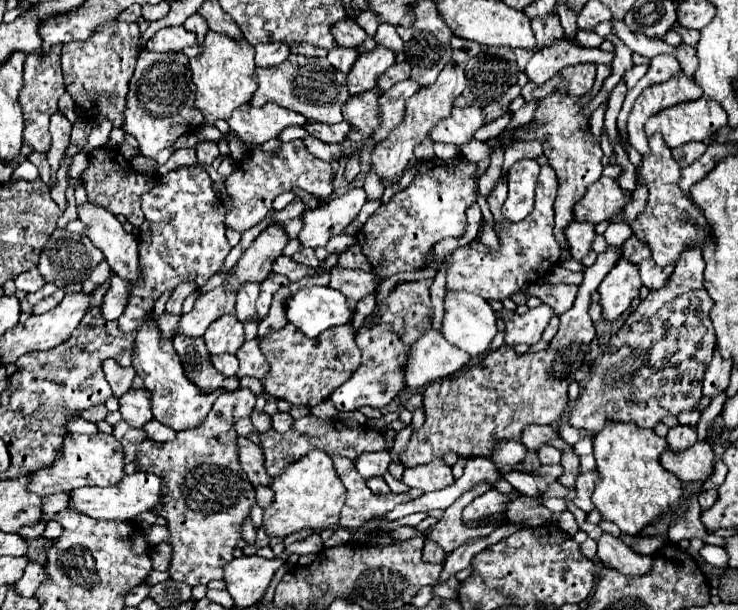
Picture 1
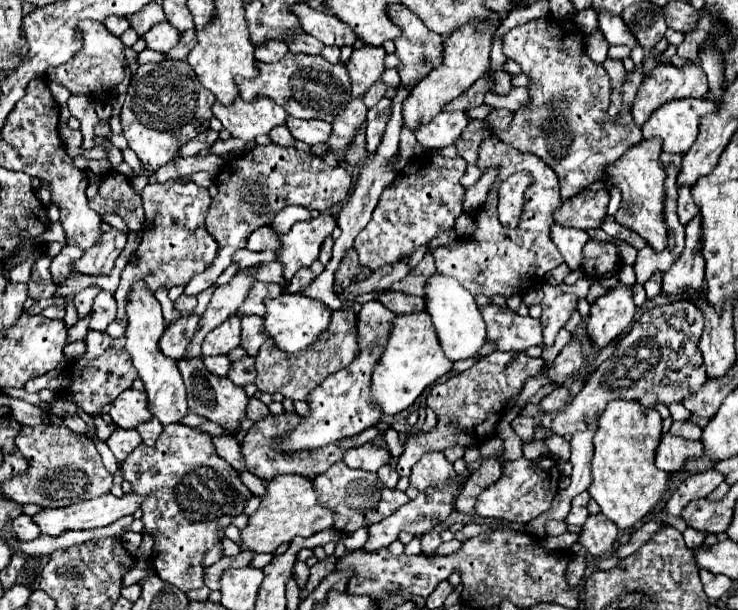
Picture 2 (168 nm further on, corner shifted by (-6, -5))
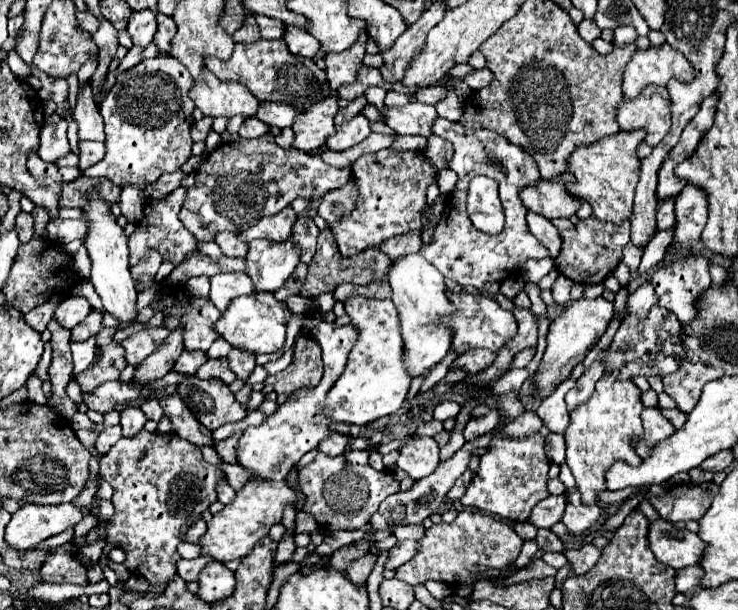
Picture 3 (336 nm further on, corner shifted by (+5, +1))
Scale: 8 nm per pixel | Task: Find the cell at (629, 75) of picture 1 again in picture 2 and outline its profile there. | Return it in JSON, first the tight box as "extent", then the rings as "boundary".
{"extent":[598,11,640,49],"boundary":[[[600,11],[598,19],[600,19],[600,31],[604,33],[608,45],[626,45],[630,49],[634,49],[634,47],[640,45],[636,41],[636,37],[628,31],[626,23],[620,17],[608,15],[606,11]]]}

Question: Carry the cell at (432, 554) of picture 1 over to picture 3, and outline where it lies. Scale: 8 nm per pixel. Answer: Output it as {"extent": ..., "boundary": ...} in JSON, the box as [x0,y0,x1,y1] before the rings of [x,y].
{"extent":[393,525,425,541],"boundary":[[[401,525],[397,527],[393,533],[397,537],[397,541],[405,541],[405,539],[413,539],[413,541],[419,541],[423,537],[421,529],[425,529],[423,525]]]}

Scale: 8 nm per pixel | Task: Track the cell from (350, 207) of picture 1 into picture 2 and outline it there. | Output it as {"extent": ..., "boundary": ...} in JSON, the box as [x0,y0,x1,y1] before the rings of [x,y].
{"extent":[278,213,336,281],"boundary":[[[322,213],[318,219],[294,223],[292,229],[282,235],[282,249],[278,249],[278,261],[284,265],[284,277],[290,281],[300,267],[318,259],[320,247],[326,237],[336,229],[336,215]]]}

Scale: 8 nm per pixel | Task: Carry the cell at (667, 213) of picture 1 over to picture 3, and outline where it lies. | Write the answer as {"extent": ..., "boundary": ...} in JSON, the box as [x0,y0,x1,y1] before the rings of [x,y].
{"extent":[567,131,645,225],"boundary":[[[619,131],[609,137],[601,137],[591,145],[575,147],[567,159],[567,169],[575,181],[567,183],[569,195],[585,201],[593,207],[593,215],[601,221],[621,225],[633,215],[633,189],[637,185],[639,159],[635,155],[637,145],[645,139],[645,131]]]}

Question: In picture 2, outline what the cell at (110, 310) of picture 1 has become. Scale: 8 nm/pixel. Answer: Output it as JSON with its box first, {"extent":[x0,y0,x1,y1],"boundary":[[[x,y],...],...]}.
{"extent":[90,291,116,331],"boundary":[[[100,291],[98,297],[94,299],[90,329],[104,331],[104,327],[108,327],[114,319],[116,319],[116,299],[114,299],[114,293],[112,291]]]}

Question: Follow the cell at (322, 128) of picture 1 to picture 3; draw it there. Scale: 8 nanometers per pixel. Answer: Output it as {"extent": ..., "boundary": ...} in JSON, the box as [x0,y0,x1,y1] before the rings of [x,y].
{"extent":[255,101,299,129],"boundary":[[[265,101],[259,103],[259,109],[255,113],[255,117],[267,125],[275,125],[279,129],[283,127],[291,127],[295,117],[299,115],[299,111],[295,111],[291,105],[285,103],[273,103],[273,101]]]}

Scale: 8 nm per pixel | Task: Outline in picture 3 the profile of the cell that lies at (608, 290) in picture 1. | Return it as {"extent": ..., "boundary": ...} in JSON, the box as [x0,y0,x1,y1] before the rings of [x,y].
{"extent":[533,297,613,401],"boundary":[[[597,297],[597,299],[579,299],[575,301],[571,307],[567,307],[549,327],[549,333],[547,333],[547,347],[545,347],[545,353],[543,353],[543,359],[537,367],[537,373],[535,373],[535,391],[533,391],[533,397],[543,401],[547,399],[551,393],[555,393],[555,389],[565,381],[569,379],[573,367],[577,363],[581,363],[585,359],[585,355],[599,343],[601,335],[605,333],[611,317],[613,317],[613,303],[609,303],[607,299],[603,297]]]}

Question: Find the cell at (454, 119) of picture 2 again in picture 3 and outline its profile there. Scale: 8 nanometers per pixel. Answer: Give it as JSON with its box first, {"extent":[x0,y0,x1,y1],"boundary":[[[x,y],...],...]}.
{"extent":[383,101,437,137],"boundary":[[[411,101],[405,107],[383,107],[383,123],[387,123],[397,135],[421,135],[429,137],[429,125],[437,119],[433,105]]]}

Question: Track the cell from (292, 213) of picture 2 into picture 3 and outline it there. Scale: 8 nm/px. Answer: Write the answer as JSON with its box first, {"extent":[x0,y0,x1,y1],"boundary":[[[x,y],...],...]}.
{"extent":[237,207,297,243],"boundary":[[[285,207],[283,211],[279,211],[271,217],[263,217],[255,227],[237,233],[237,239],[245,241],[245,243],[249,243],[253,239],[269,239],[275,243],[283,243],[289,239],[295,219],[297,219],[297,215],[295,215],[293,207]]]}

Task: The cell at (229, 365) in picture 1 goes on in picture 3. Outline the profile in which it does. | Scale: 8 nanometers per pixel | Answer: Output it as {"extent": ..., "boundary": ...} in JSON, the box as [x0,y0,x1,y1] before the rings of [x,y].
{"extent":[173,351,207,375],"boundary":[[[183,351],[181,357],[175,361],[173,371],[195,375],[197,369],[199,369],[205,361],[207,361],[207,355],[205,355],[203,351]]]}

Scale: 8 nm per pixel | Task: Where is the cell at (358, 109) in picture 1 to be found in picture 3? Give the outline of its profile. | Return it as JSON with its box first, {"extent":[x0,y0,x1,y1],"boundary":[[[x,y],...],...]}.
{"extent":[291,95,337,151],"boundary":[[[331,95],[323,101],[319,101],[317,105],[311,105],[307,111],[299,113],[293,121],[293,131],[295,131],[295,139],[291,143],[293,149],[301,149],[301,151],[317,151],[319,147],[323,147],[325,137],[329,137],[329,133],[333,133],[333,117],[337,113],[337,97]]]}

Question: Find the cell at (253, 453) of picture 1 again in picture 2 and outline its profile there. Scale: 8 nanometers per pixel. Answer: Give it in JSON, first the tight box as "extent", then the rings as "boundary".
{"extent":[214,435,246,473],"boundary":[[[230,435],[214,437],[214,445],[216,445],[216,451],[222,455],[222,459],[226,459],[238,473],[246,471],[246,461],[240,449],[240,441],[236,437],[230,437]]]}

